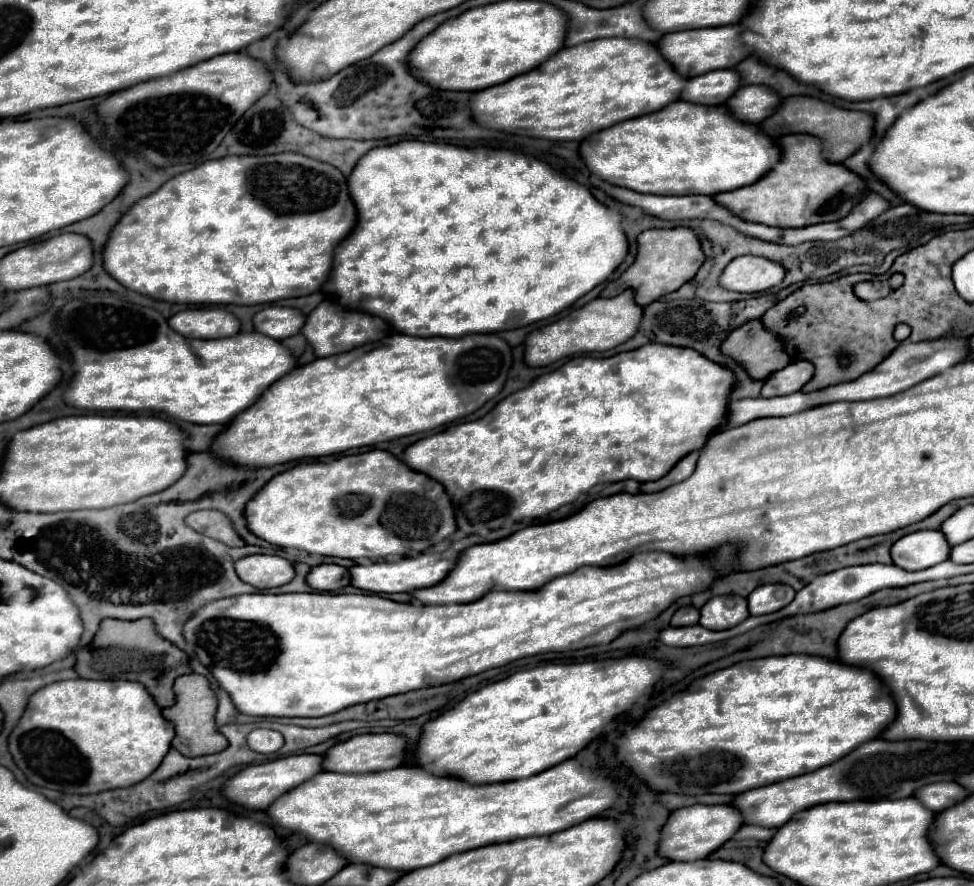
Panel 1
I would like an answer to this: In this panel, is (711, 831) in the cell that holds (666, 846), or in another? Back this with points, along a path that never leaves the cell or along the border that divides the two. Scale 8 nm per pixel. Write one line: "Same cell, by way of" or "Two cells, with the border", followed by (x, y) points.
Same cell, by way of (676, 854), (717, 840)

